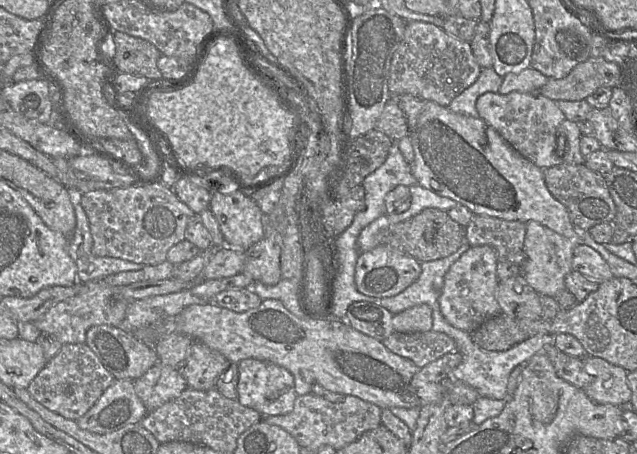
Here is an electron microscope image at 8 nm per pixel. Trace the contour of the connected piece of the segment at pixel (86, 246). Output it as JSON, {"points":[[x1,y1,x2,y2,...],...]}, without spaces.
{"points":[[75,195,75,201,74,201,74,212,75,212,75,217,76,217,76,226,74,229,73,234,71,237,68,239,67,242,67,251,69,256,73,259,73,261,76,264,77,267,77,281,80,283,85,283,88,281,93,281,97,279,102,279,106,276,120,273,120,272,126,272,126,271,137,271,142,269,145,265,142,264,137,264,134,262,130,262,127,260,123,260,120,258,113,258,113,257,97,257,92,253,92,236,90,232,90,227,89,227,89,222,86,216,85,211,83,210,82,206,80,205,79,202,76,201,76,195]]}

